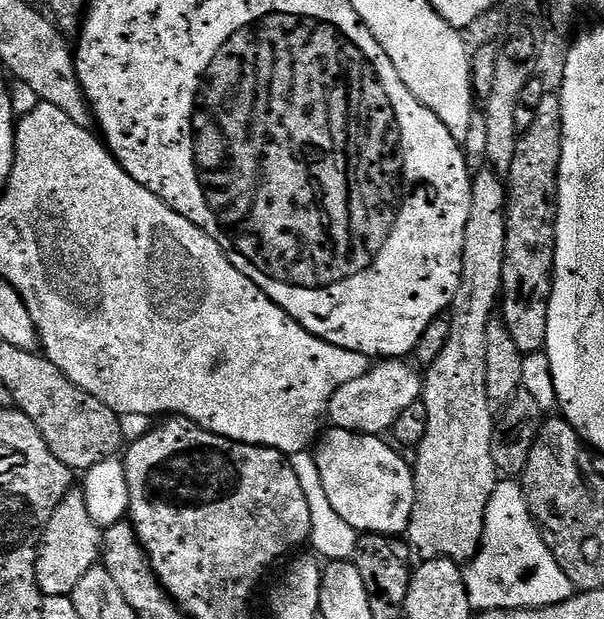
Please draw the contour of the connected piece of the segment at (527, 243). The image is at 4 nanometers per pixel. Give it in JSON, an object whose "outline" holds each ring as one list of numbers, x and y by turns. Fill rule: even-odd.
{"outline":[[546,93,538,101,534,122,516,141,514,161,506,176,506,249,502,265,502,302,499,314,510,337,521,353,540,353,545,350,546,325,548,324,548,299,552,295,552,276,556,265,556,194,560,188,560,158,562,157,562,109,556,93]]}

